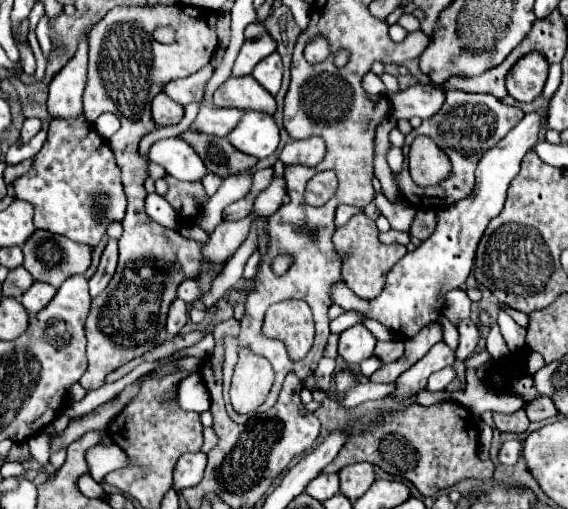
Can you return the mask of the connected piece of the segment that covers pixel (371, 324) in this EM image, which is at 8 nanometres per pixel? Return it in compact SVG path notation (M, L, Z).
M362 321L362 325L368 327L378 341L390 341L392 339L392 331L386 329L386 327L382 327L378 321Z

